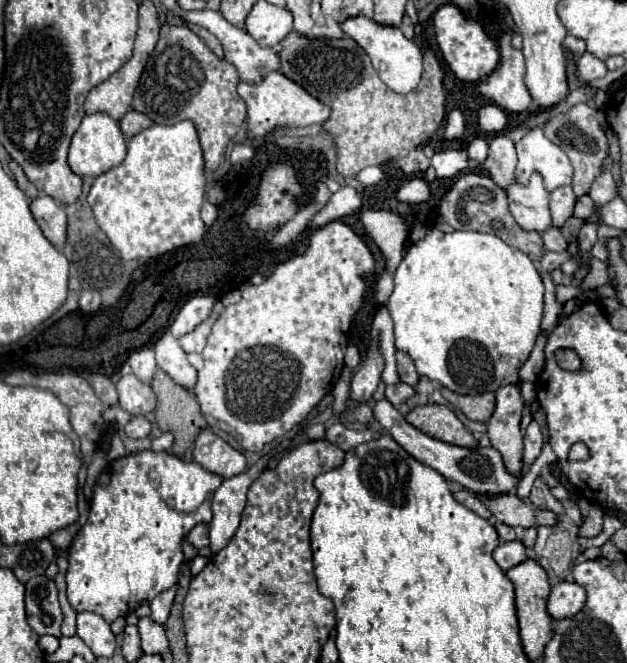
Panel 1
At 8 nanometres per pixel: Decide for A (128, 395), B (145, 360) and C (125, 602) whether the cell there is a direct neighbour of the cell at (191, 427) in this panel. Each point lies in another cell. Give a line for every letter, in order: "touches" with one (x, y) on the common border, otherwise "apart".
A: touches (155, 398)
B: touches (154, 376)
C: touches (177, 457)

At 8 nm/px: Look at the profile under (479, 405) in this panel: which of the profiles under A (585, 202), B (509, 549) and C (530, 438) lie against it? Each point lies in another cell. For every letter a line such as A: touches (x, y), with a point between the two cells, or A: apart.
A: apart
B: apart
C: apart

